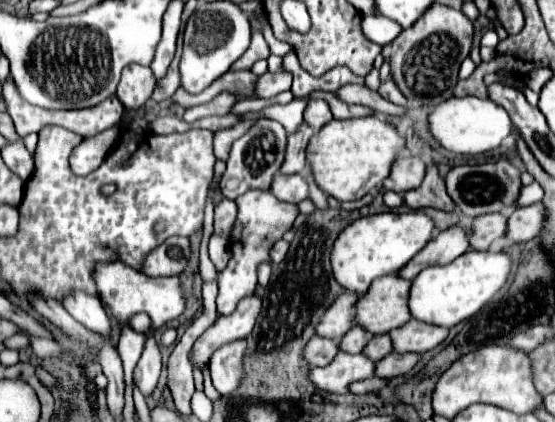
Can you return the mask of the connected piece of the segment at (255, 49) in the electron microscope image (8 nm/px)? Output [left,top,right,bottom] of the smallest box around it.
[230,28,270,70]

